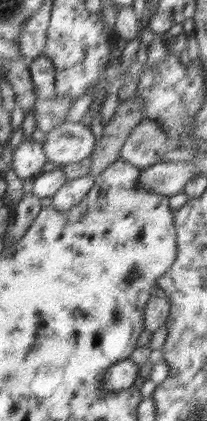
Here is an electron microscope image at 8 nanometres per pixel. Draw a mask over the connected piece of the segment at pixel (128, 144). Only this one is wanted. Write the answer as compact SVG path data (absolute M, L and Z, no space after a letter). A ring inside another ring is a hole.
M144 119L126 139L120 158L142 169L148 168L162 161L168 152L166 137L156 122Z

